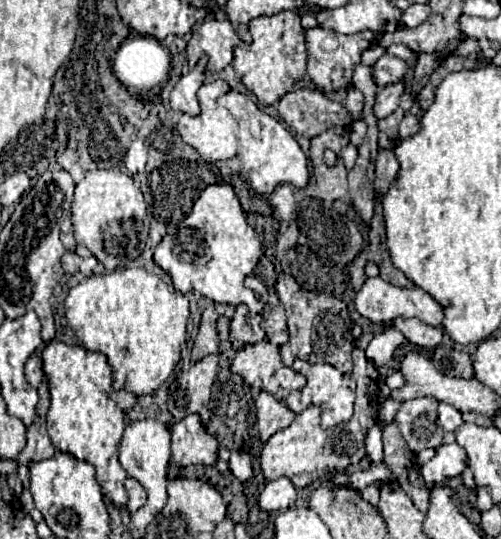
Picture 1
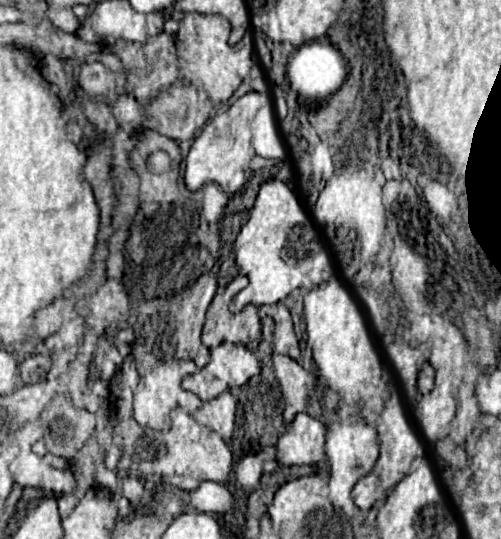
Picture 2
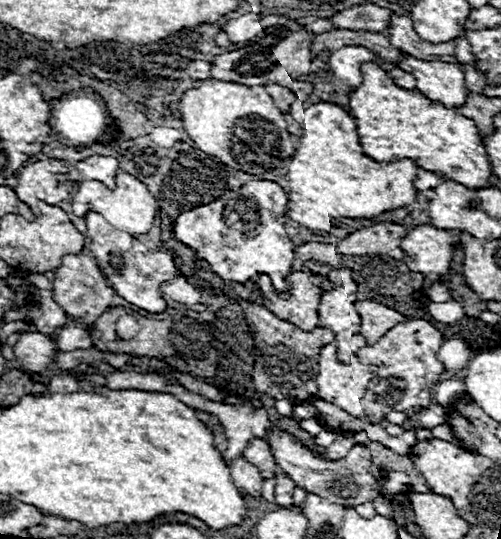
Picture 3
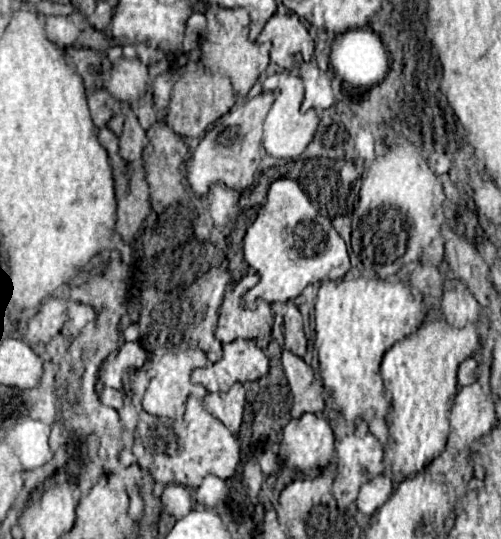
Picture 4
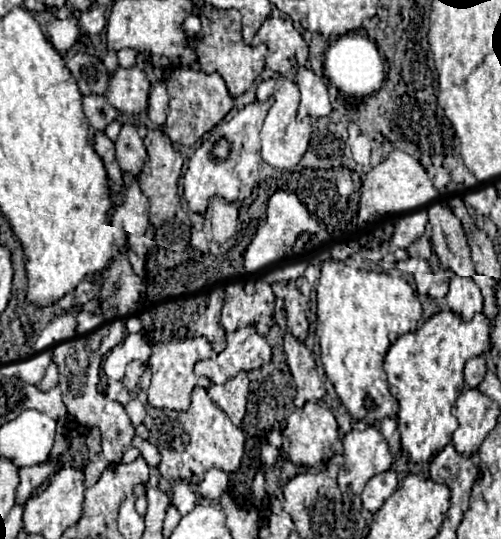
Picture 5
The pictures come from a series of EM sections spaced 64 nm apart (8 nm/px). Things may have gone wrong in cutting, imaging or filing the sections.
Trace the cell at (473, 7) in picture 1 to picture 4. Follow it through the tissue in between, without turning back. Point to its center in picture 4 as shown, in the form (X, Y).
(48, 8)

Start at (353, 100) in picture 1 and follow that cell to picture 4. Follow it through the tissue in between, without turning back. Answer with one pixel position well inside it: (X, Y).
(146, 113)

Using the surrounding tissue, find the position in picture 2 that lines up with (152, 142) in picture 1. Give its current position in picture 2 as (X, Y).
(305, 151)

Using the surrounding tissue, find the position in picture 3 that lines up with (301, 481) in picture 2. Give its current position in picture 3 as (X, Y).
(466, 261)

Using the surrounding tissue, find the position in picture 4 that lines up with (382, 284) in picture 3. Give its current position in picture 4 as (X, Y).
(263, 405)

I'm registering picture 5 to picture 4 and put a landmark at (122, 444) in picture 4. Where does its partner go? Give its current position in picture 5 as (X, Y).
(127, 438)

